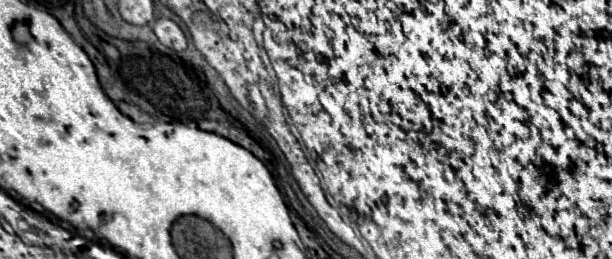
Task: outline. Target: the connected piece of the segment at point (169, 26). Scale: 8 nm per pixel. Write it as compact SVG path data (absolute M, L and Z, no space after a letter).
M166 17L158 19L154 23L154 33L166 47L170 47L174 51L184 51L188 47L188 39L186 39L184 31L172 19L166 19Z

